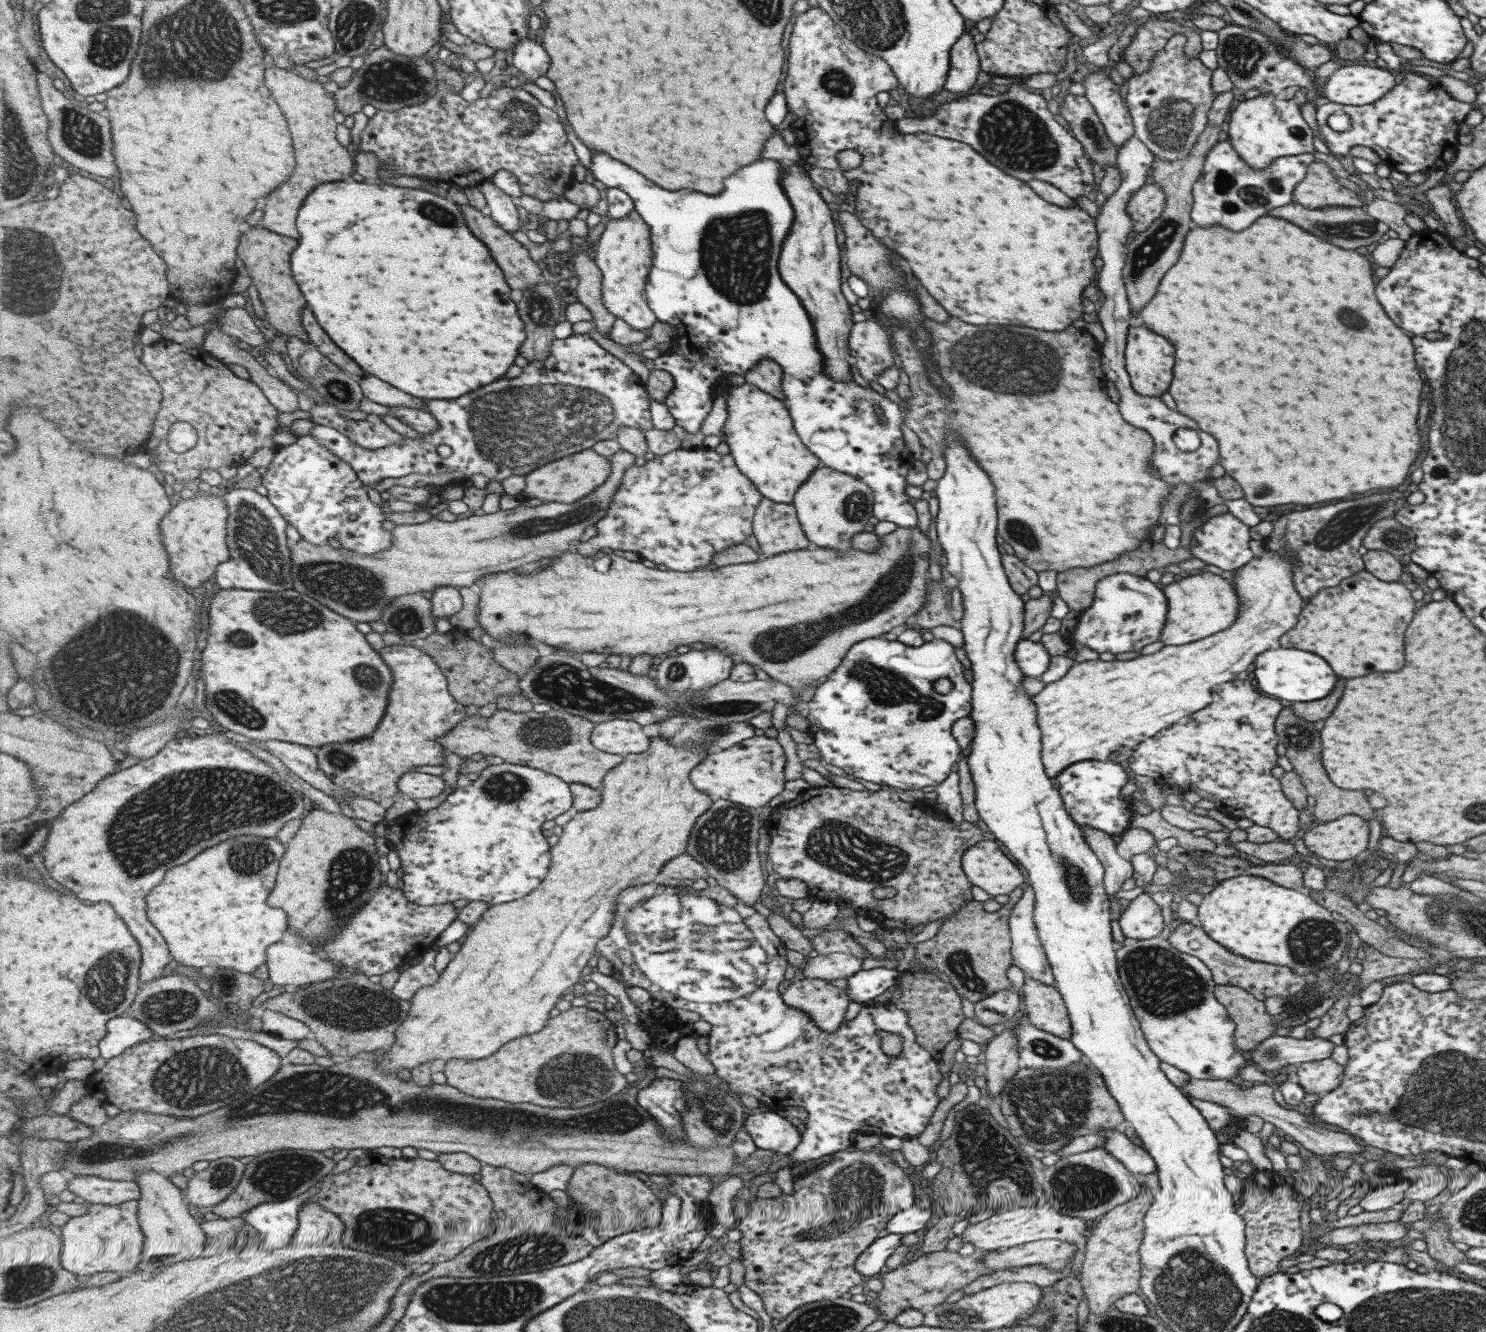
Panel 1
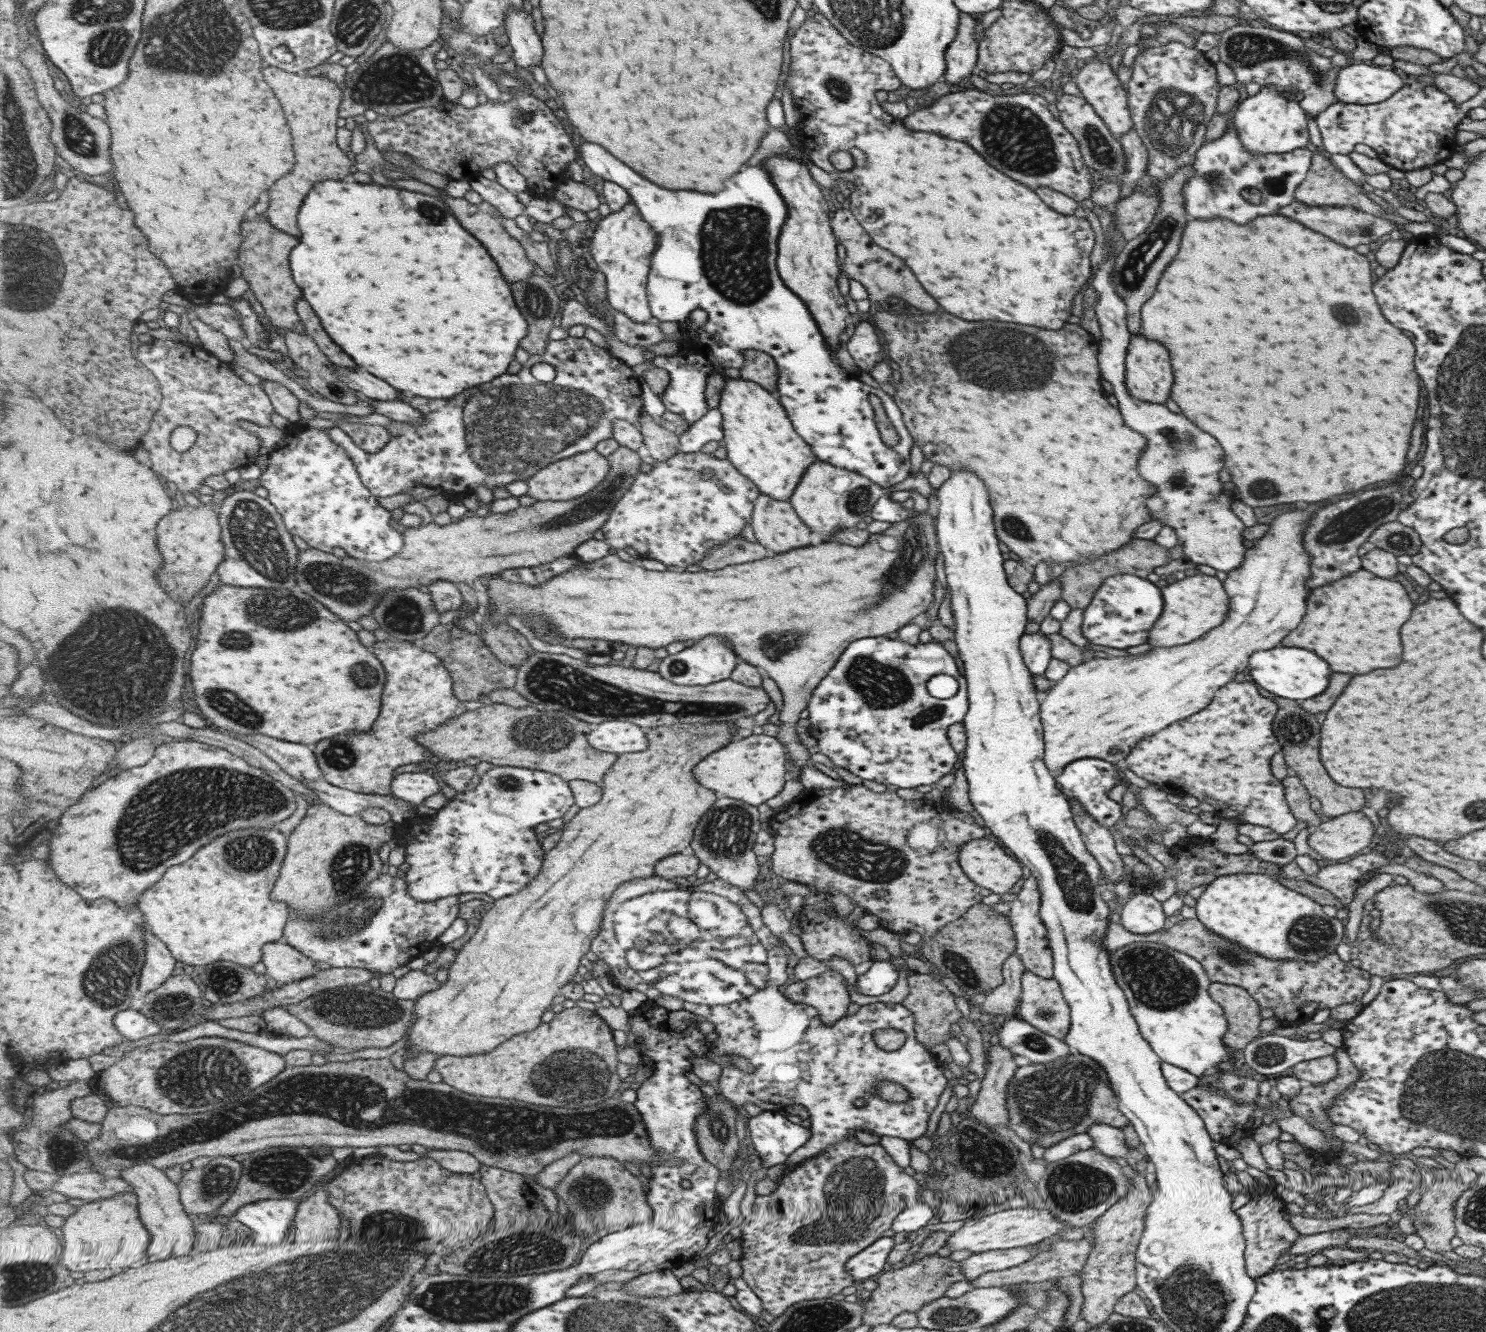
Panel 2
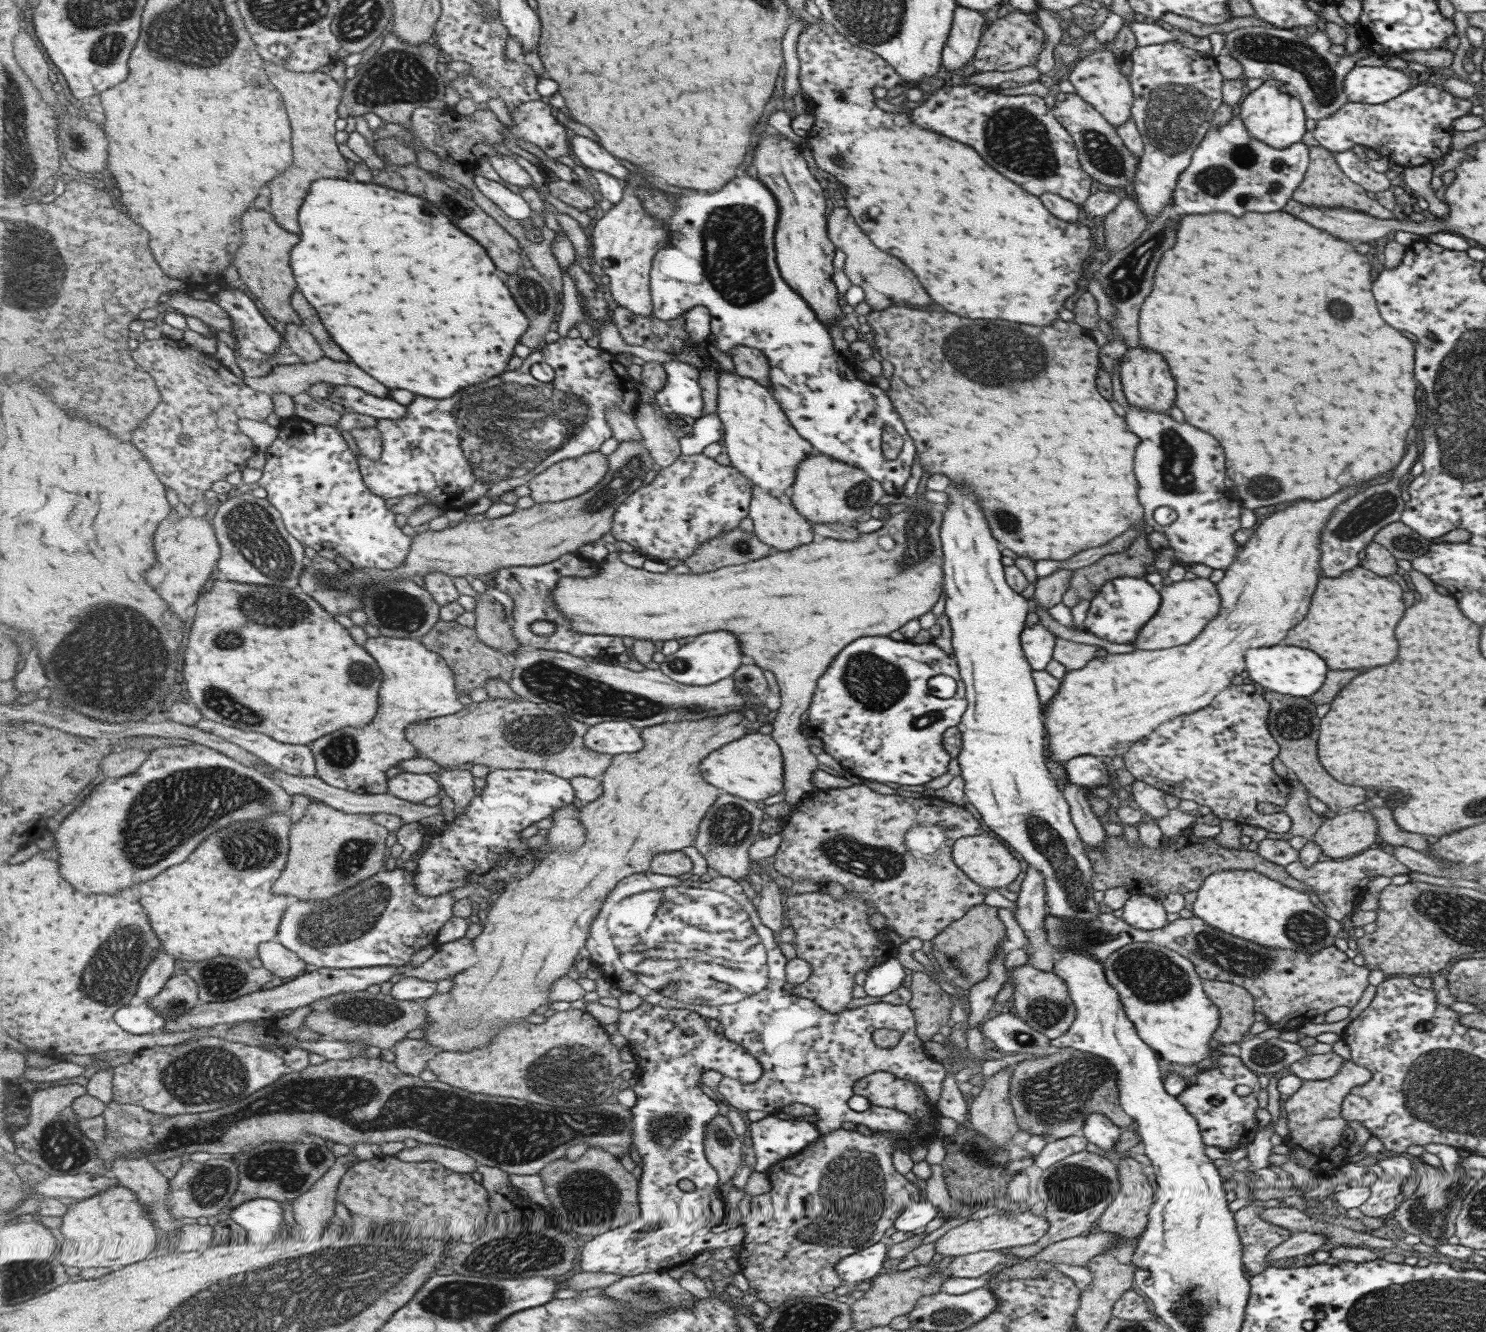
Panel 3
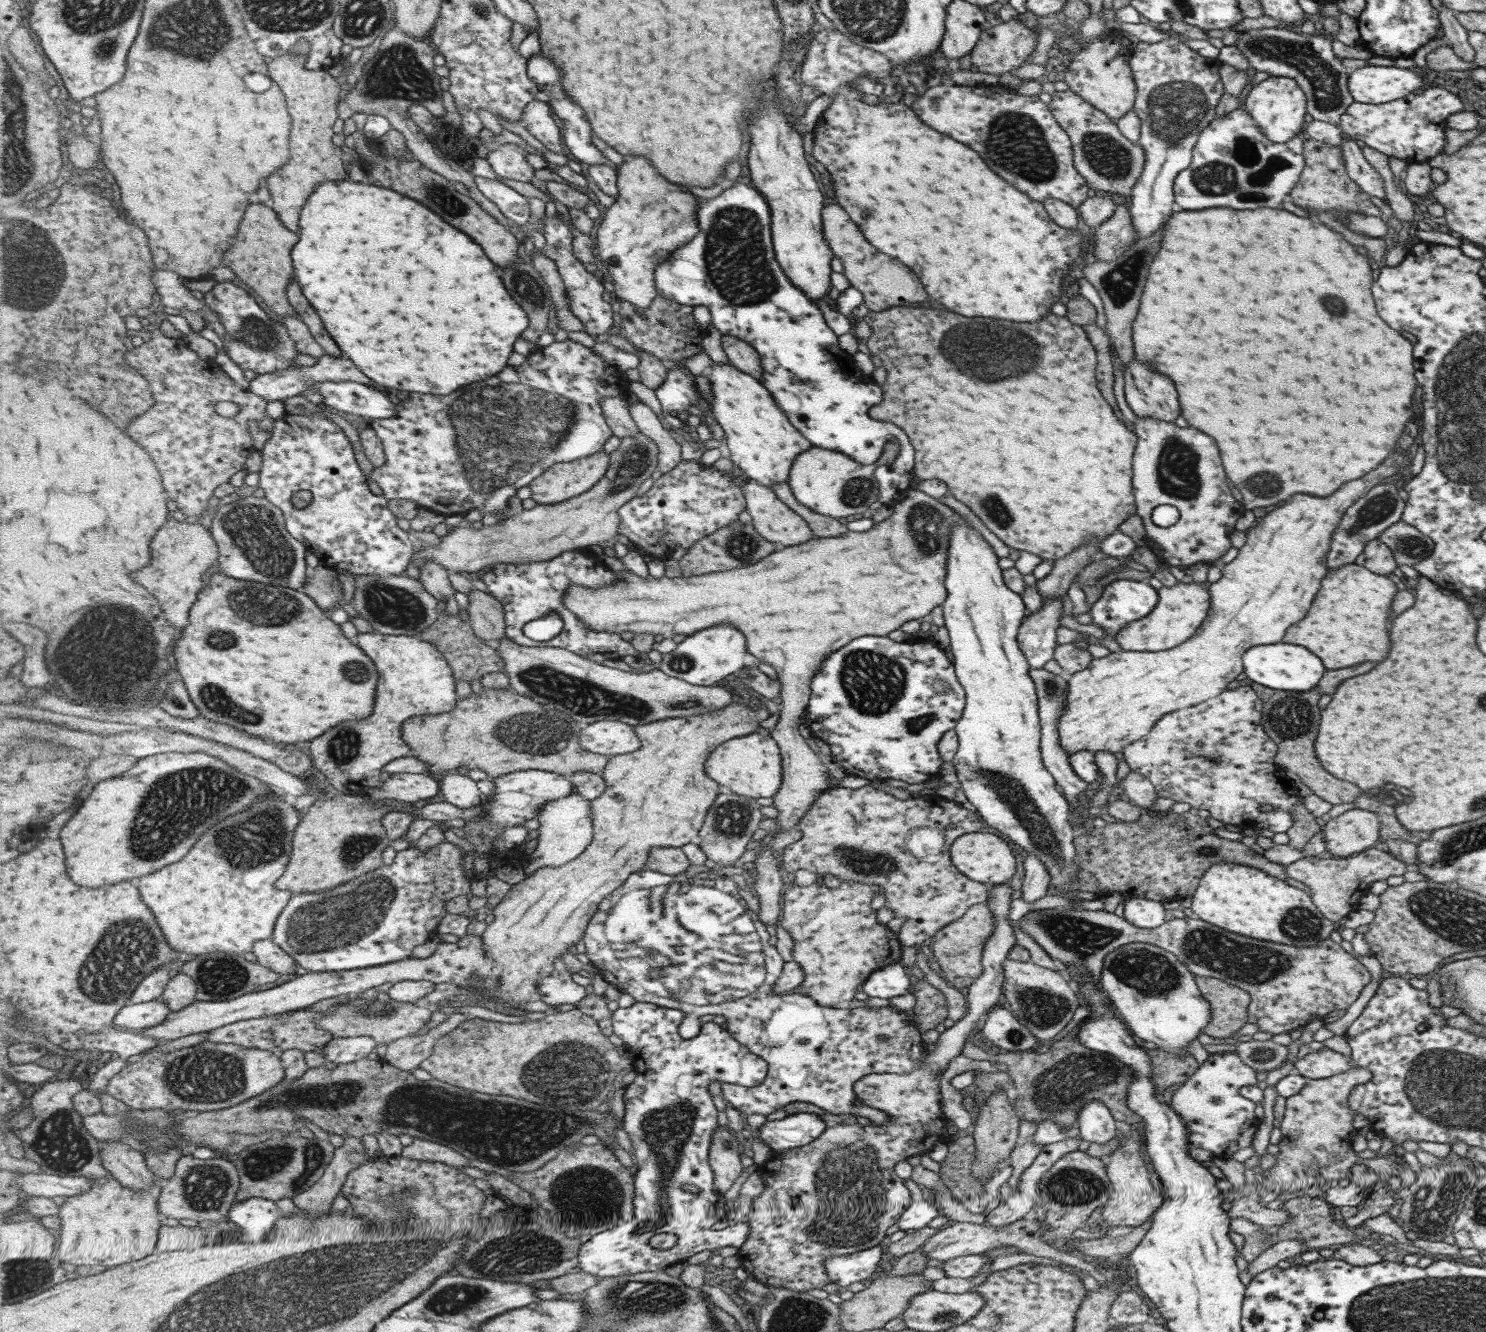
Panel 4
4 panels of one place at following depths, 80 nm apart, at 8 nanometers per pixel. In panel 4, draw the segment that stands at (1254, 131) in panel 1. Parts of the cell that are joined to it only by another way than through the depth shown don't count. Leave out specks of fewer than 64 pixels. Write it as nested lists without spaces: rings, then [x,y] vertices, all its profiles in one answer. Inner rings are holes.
[[[1269,75],[1250,88],[1243,108],[1248,112],[1247,116],[1251,116],[1253,124],[1261,130],[1261,134],[1273,144],[1286,144],[1289,139],[1301,135],[1303,116],[1306,113],[1306,98],[1292,78]]]

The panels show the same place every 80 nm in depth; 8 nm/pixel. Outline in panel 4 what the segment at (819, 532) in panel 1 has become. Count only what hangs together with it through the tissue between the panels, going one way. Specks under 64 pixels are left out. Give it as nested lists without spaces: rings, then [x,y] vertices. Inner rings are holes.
[[[811,445],[806,451],[800,452],[791,461],[787,486],[789,486],[795,500],[817,514],[834,519],[853,516],[853,514],[869,513],[869,506],[873,504],[878,495],[878,484],[874,470],[871,466],[863,466],[840,452],[828,451]]]

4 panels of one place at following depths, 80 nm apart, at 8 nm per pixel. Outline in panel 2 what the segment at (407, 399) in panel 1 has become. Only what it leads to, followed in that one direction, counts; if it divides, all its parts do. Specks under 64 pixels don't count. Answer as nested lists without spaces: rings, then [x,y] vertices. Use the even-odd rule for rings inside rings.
[[[331,363],[330,366],[334,368],[334,374],[339,380],[346,382],[350,387],[360,392],[360,394],[369,400],[399,400],[399,390],[389,386],[387,382],[383,382],[381,378],[361,370],[361,368],[348,369],[347,367],[342,367]]]

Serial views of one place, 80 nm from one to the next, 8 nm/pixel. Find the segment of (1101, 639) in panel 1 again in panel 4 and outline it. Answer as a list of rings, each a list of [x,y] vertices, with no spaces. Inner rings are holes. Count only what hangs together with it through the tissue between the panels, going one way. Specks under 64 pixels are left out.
[[[1115,579],[1104,586],[1101,596],[1090,607],[1088,613],[1091,616],[1091,624],[1099,626],[1105,632],[1106,638],[1114,639],[1119,630],[1123,630],[1127,624],[1147,617],[1157,604],[1157,600],[1157,591],[1146,581]]]

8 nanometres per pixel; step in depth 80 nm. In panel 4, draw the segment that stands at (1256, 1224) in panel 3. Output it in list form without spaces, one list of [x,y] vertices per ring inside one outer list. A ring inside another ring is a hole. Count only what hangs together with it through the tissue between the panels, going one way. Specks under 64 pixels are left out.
[[[1231,1219],[1229,1231],[1240,1234],[1244,1238],[1241,1256],[1250,1263],[1273,1242],[1277,1242],[1275,1232],[1263,1233],[1263,1227],[1252,1224],[1245,1219]]]

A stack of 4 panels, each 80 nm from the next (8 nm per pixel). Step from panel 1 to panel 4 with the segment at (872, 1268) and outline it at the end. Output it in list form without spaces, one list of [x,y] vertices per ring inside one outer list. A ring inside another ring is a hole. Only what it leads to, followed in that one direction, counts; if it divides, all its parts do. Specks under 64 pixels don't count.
[[[879,1245],[848,1255],[830,1256],[822,1262],[829,1282],[845,1289],[852,1282],[866,1283],[874,1276],[877,1261],[881,1258]]]

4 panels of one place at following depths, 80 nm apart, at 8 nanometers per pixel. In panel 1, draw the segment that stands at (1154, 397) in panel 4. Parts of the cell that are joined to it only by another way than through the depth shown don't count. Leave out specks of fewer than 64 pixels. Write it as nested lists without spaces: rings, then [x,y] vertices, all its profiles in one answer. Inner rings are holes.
[[[1132,322],[1128,328],[1124,348],[1124,369],[1127,371],[1131,389],[1135,393],[1141,396],[1161,396],[1171,382],[1173,348],[1165,338],[1151,334],[1141,326]]]

